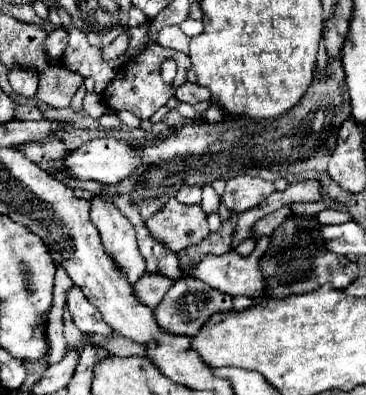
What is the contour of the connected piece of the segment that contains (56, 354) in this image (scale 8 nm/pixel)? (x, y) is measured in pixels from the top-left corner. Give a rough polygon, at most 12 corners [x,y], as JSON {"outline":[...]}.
{"outline":[[62,321],[50,327],[48,365],[58,363],[66,353]]}

